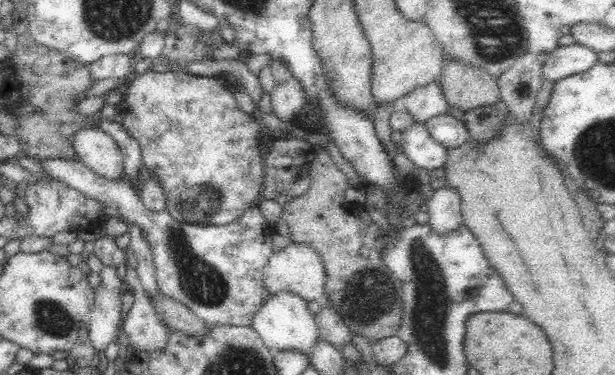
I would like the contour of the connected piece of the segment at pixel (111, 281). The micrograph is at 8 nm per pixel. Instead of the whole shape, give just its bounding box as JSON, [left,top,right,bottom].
[86,265,125,353]

